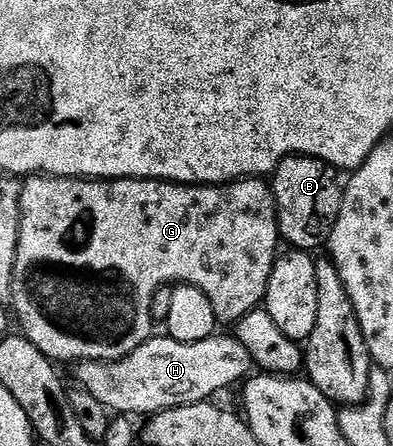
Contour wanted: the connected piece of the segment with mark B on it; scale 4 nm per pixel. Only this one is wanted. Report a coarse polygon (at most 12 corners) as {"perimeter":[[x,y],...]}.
{"perimeter":[[289,155],[274,170],[278,233],[325,248],[340,217],[337,167]]}

